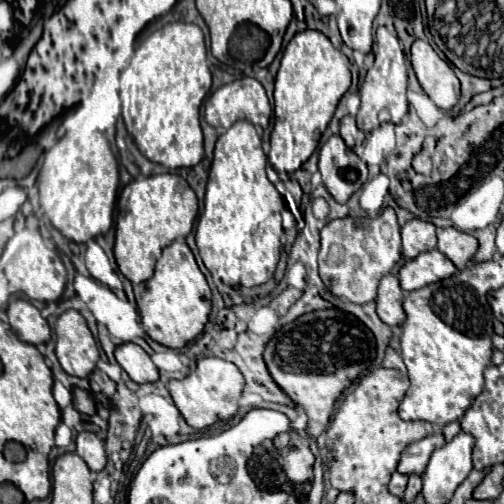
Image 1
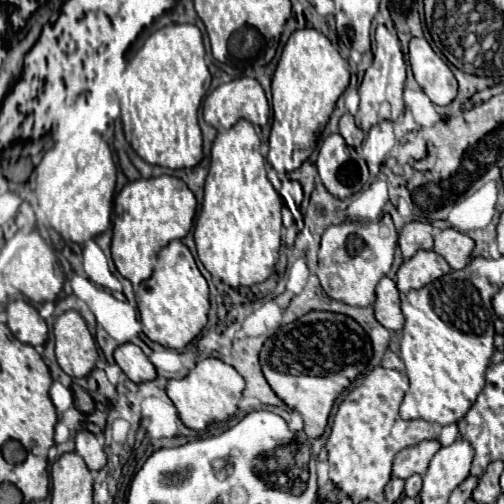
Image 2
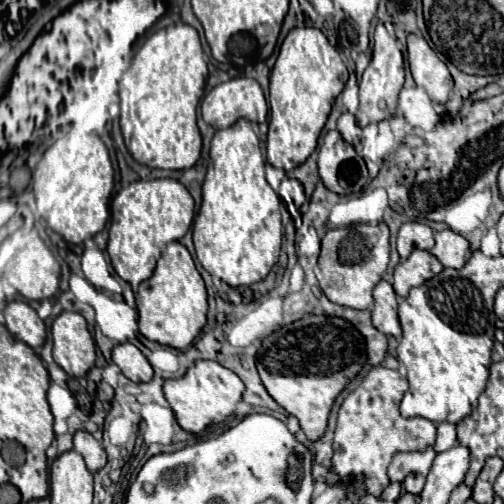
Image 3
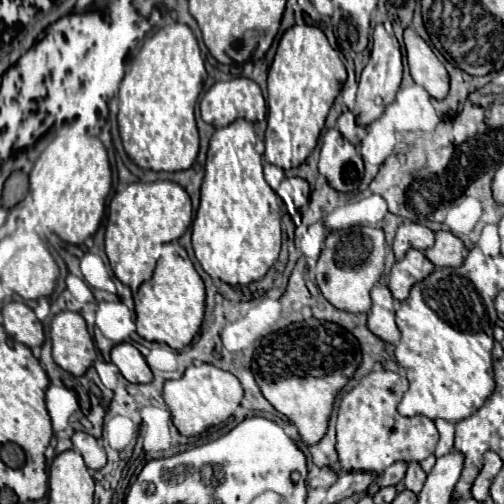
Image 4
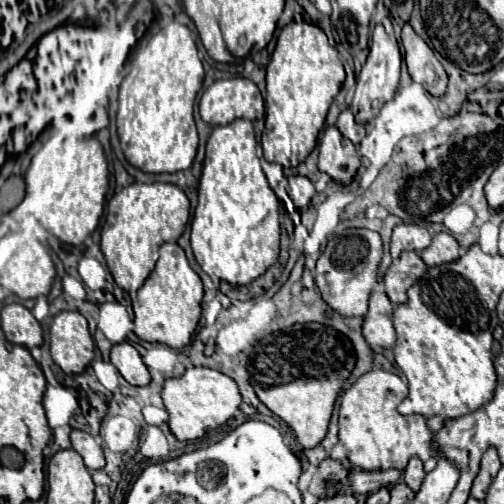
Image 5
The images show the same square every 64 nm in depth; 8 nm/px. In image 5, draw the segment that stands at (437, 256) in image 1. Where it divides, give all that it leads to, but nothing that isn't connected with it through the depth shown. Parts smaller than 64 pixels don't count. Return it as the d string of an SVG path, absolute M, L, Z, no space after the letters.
M404 252L396 264L392 264L384 276L386 294L394 304L402 304L406 298L406 290L424 276L426 264L420 260L418 252Z

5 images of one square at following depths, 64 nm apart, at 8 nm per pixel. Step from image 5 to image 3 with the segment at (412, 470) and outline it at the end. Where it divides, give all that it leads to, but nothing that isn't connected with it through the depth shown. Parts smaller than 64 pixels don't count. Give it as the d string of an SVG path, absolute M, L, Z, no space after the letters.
M410 474L402 484L404 484L404 490L406 490L406 492L410 492L410 494L420 494L424 482L426 482L426 478L424 478L422 474Z

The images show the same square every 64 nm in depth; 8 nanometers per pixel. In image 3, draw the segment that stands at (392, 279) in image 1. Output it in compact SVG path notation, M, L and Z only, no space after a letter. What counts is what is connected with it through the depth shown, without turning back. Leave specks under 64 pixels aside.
M380 280L374 288L374 308L372 308L372 324L394 338L400 340L400 318L398 318L398 300L390 282Z

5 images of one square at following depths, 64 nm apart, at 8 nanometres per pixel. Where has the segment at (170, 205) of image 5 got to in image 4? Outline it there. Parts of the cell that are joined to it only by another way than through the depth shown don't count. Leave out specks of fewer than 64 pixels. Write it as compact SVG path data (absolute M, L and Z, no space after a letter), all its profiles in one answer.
M170 180L160 182L134 182L118 192L108 206L106 224L106 254L116 278L130 286L134 292L144 280L152 278L156 266L154 246L178 240L192 222L192 202L188 192Z

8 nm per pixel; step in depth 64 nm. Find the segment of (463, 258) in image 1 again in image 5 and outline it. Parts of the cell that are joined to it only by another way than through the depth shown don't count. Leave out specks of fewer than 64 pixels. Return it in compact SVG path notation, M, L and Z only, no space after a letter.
M438 232L432 238L432 244L420 252L420 258L428 266L440 266L448 264L460 258L460 244L454 240L452 234L448 232Z

